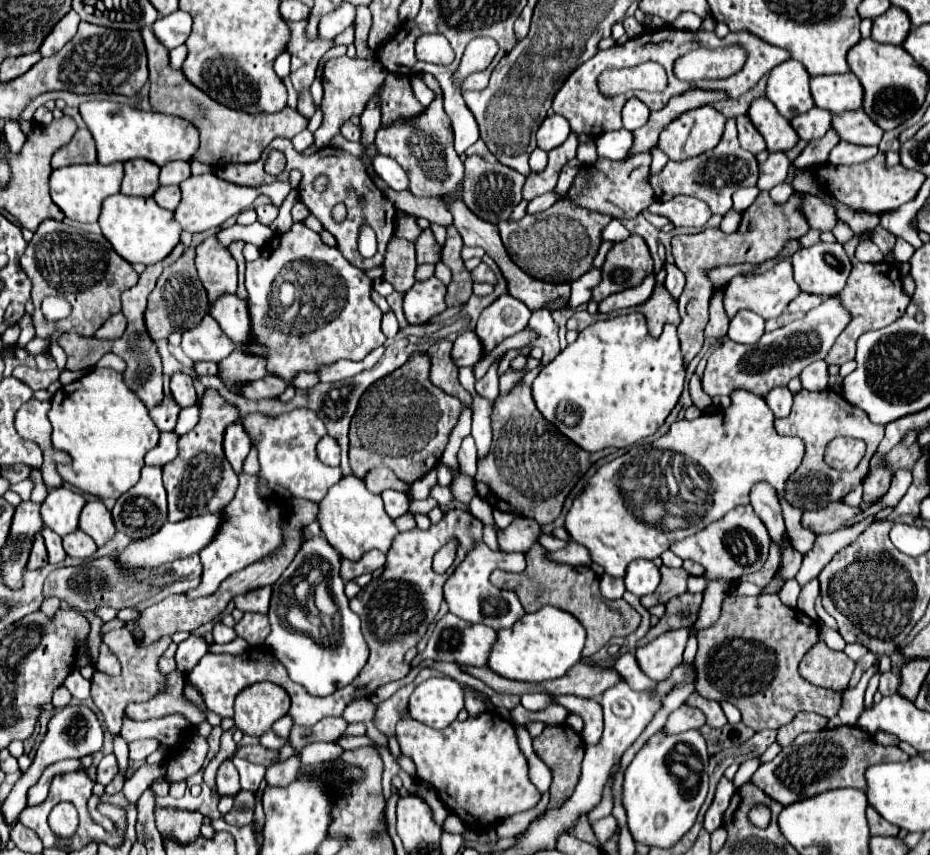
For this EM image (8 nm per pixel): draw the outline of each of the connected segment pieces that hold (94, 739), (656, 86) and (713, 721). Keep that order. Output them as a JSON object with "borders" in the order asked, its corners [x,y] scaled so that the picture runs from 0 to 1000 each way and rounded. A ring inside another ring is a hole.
{"borders":[[[[77,822],[77,825],[71,825],[69,829],[65,829],[65,832],[54,841],[49,862],[45,864],[45,869],[43,869],[43,874],[41,874],[41,878],[39,878],[39,885],[37,885],[32,899],[22,909],[22,913],[15,918],[15,923],[11,925],[11,930],[6,932],[6,937],[2,939],[2,951],[4,951],[4,956],[6,956],[6,963],[13,963],[13,960],[22,953],[22,949],[28,944],[28,927],[30,927],[30,923],[43,911],[45,902],[47,902],[52,895],[60,892],[60,890],[67,890],[67,888],[75,888],[75,885],[88,888],[88,885],[92,885],[92,883],[101,883],[103,878],[108,878],[110,864],[112,864],[110,848],[108,848],[103,834],[101,834],[97,827]]],[[[690,74],[680,80],[649,83],[643,90],[643,102],[649,113],[669,111],[682,104],[710,106],[716,102],[716,85],[708,74]]],[[[744,811],[738,818],[738,825],[753,829],[757,834],[757,839],[759,839],[759,848],[766,850],[766,853],[774,853],[774,850],[778,850],[783,846],[781,836],[778,836],[778,832],[776,832],[776,827],[774,827],[772,820],[761,820],[761,818],[753,815],[751,811]]]]}

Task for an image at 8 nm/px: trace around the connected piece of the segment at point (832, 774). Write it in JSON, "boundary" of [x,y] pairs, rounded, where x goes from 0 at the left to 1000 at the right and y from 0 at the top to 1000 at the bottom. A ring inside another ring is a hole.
{"boundary":[[[899,850],[899,853],[884,853],[877,857],[862,857],[849,874],[843,874],[837,885],[828,892],[822,892],[809,906],[809,916],[819,923],[826,932],[841,942],[849,942],[860,935],[875,932],[880,927],[903,923],[903,920],[918,920],[929,925],[929,899],[938,892],[951,890],[974,890],[976,883],[966,874],[946,874],[938,869],[935,860],[920,850]],[[940,878],[948,878],[948,885],[938,885]]]}

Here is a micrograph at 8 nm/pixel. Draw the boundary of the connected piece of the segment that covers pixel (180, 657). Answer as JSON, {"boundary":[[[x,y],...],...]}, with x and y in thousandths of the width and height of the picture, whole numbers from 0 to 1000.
{"boundary":[[[204,743],[198,752],[191,754],[189,761],[189,782],[194,787],[202,787],[224,761],[224,754],[217,745],[209,745]]]}

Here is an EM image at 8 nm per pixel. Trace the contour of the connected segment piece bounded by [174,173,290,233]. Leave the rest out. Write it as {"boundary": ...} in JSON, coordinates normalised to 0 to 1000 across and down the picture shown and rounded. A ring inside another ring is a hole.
{"boundary":[[[219,202],[213,207],[202,207],[200,212],[194,214],[194,221],[196,221],[196,235],[187,244],[187,256],[196,263],[198,270],[215,273],[215,270],[224,270],[224,268],[234,268],[245,254],[256,251],[262,244],[267,244],[271,240],[271,235],[282,226],[288,228],[292,233],[292,240],[301,244],[308,228],[312,226],[312,214],[286,216],[284,221],[262,221],[258,216],[249,216],[249,214],[232,207],[230,202]]]}

